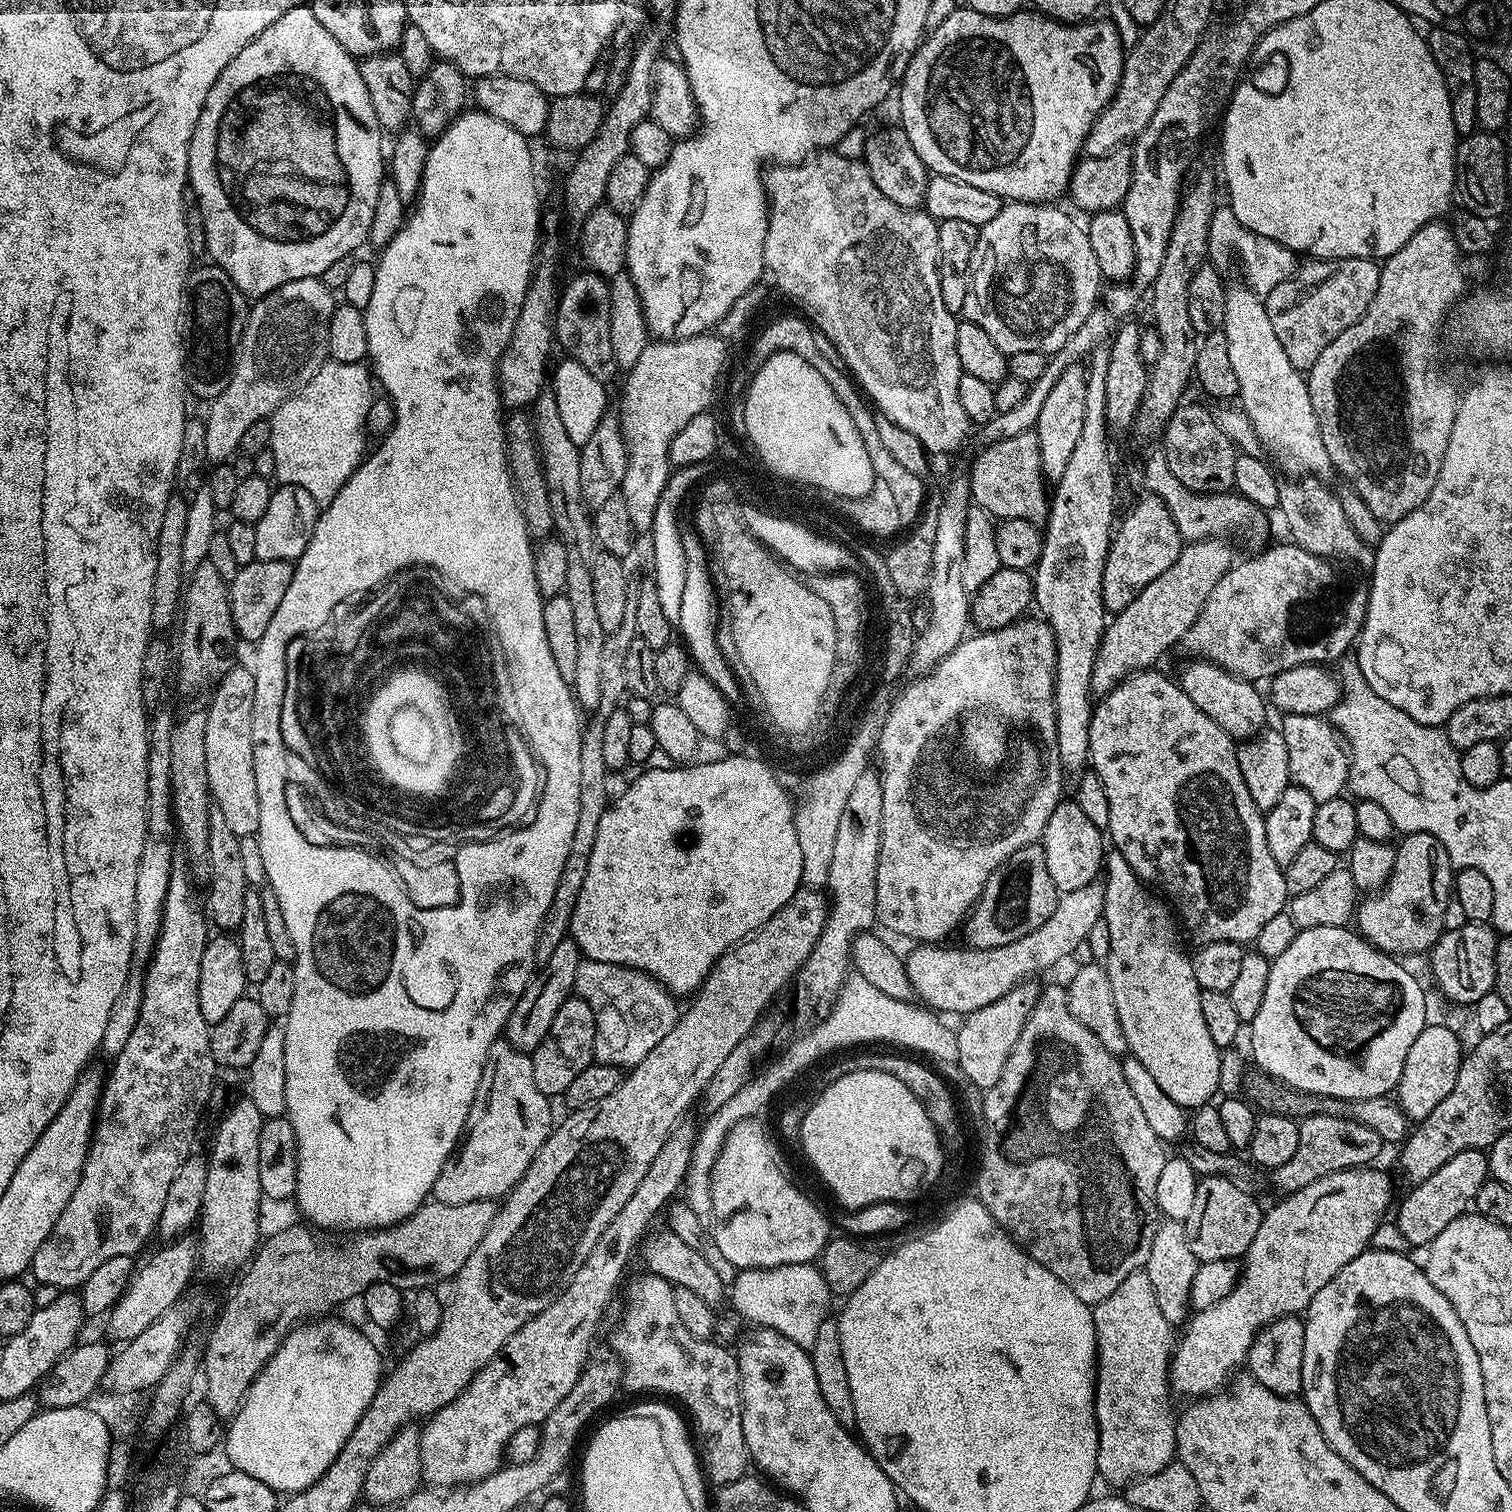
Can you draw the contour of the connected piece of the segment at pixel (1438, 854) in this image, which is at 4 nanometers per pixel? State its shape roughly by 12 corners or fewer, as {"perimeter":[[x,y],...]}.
{"perimeter":[[1395,845],[1390,878],[1359,901],[1355,927],[1397,958],[1427,953],[1454,898],[1446,846]]}

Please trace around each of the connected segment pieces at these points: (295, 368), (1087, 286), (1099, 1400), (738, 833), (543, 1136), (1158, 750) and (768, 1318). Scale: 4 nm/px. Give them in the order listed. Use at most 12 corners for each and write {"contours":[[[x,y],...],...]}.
{"contours":[[[295,279],[250,307],[205,417],[229,461],[328,358],[338,304]],[[1048,202],[980,228],[963,315],[1007,357],[1057,352],[1102,292]],[[1147,1271],[1092,1308],[1101,1481],[1177,1459],[1174,1326]],[[762,761],[647,769],[570,939],[688,998],[802,887]],[[486,1054],[435,1203],[507,1197],[552,1133],[531,1055]],[[1179,683],[1099,697],[1106,832],[1197,945],[1290,897],[1237,741]],[[815,1263],[737,1271],[737,1314],[809,1350],[834,1303]]]}

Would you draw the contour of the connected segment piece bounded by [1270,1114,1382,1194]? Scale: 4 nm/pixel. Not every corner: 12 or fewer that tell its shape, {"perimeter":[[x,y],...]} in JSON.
{"perimeter":[[1305,1116],[1271,1169],[1280,1194],[1376,1162],[1382,1141],[1341,1116]]}

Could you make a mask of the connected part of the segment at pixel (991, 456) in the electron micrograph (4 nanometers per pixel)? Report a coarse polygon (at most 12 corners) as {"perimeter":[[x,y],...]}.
{"perimeter":[[1035,431],[979,450],[971,503],[993,518],[1043,525]]}

